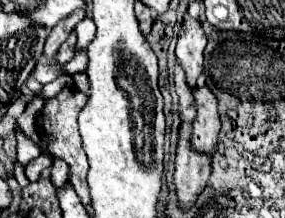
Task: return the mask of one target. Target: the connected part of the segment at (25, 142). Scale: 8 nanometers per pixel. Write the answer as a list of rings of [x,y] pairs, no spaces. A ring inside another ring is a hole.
[[[16,125],[16,139],[18,139],[18,161],[22,165],[30,163],[32,159],[36,159],[42,153],[42,147],[36,145],[30,137],[26,137],[18,125]]]

